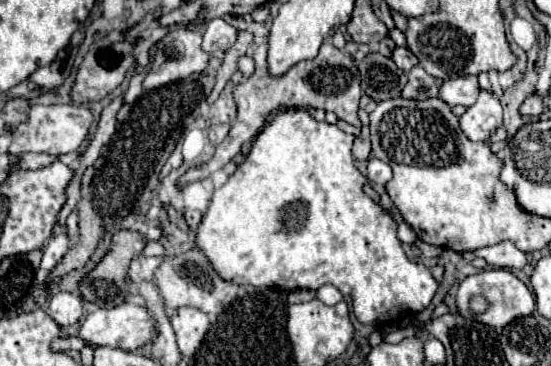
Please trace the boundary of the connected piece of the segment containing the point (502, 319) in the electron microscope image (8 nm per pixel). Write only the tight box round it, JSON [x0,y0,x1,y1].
[457,268,535,326]

